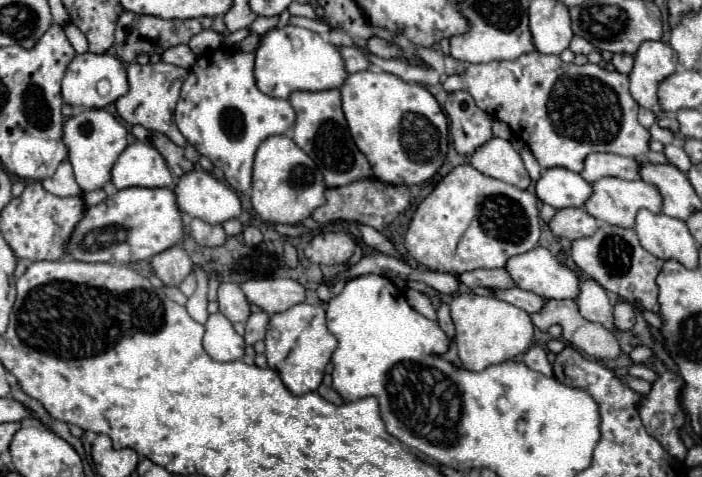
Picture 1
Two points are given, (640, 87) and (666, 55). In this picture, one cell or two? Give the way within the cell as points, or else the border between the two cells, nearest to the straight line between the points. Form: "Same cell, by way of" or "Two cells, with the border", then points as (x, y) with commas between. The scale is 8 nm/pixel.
Same cell, by way of (639, 85), (661, 70)

